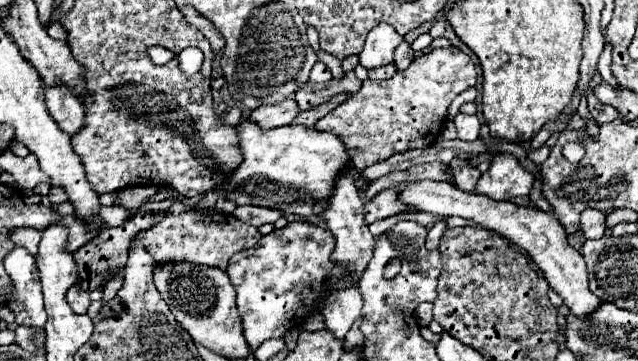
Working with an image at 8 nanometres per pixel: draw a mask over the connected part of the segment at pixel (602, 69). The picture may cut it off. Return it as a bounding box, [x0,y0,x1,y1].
[598,38,621,88]

